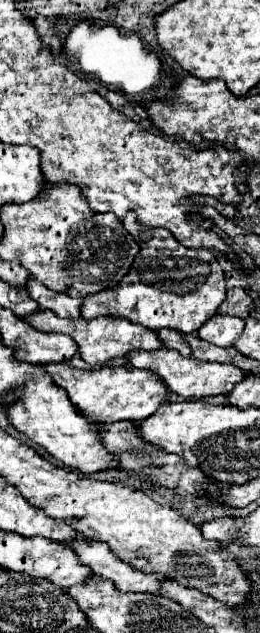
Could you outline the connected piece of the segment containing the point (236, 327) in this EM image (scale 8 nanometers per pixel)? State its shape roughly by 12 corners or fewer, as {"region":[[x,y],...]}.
{"region":[[214,315],[198,337],[228,349],[244,331],[242,319]]}

